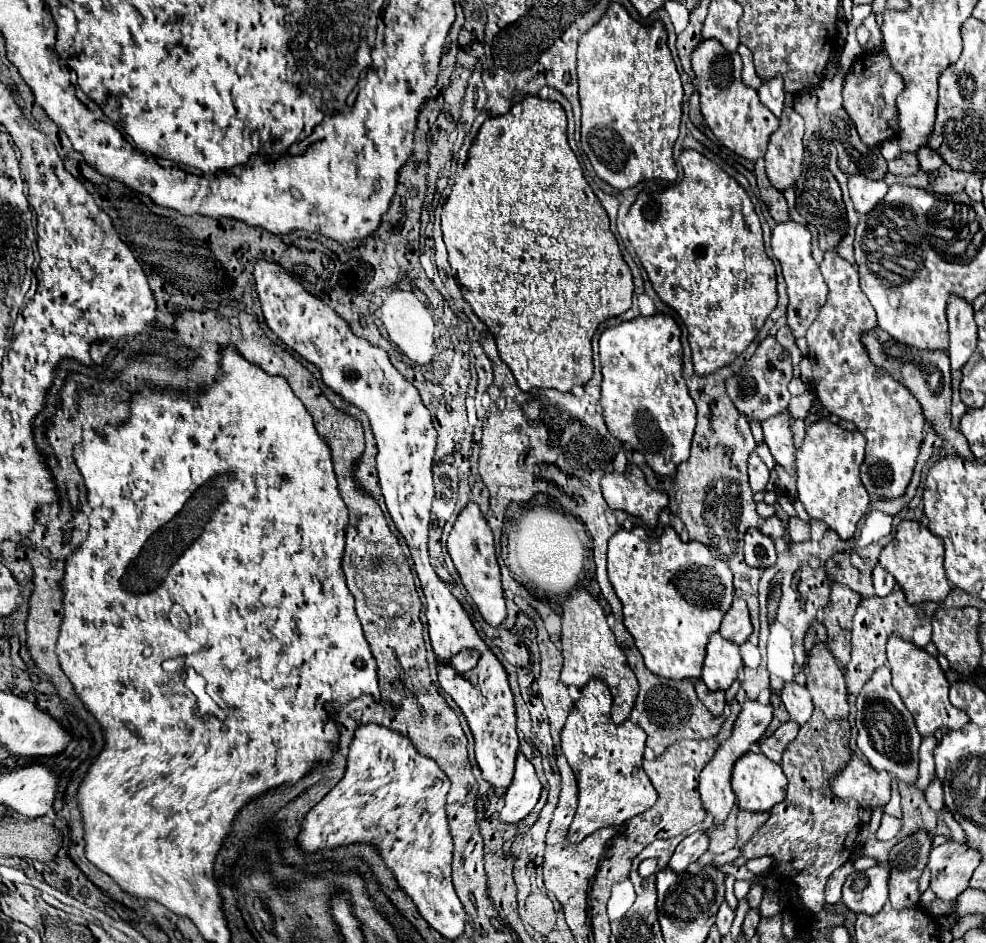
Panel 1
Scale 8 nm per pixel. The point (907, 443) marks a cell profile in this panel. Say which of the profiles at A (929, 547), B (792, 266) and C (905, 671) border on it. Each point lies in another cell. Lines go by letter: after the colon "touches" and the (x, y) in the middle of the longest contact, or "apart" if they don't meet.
A: apart
B: touches (823, 302)
C: apart

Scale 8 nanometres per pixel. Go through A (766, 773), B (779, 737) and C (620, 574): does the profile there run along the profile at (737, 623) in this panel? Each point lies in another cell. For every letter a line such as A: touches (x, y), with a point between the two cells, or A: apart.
A: apart
B: apart
C: touches (725, 612)

